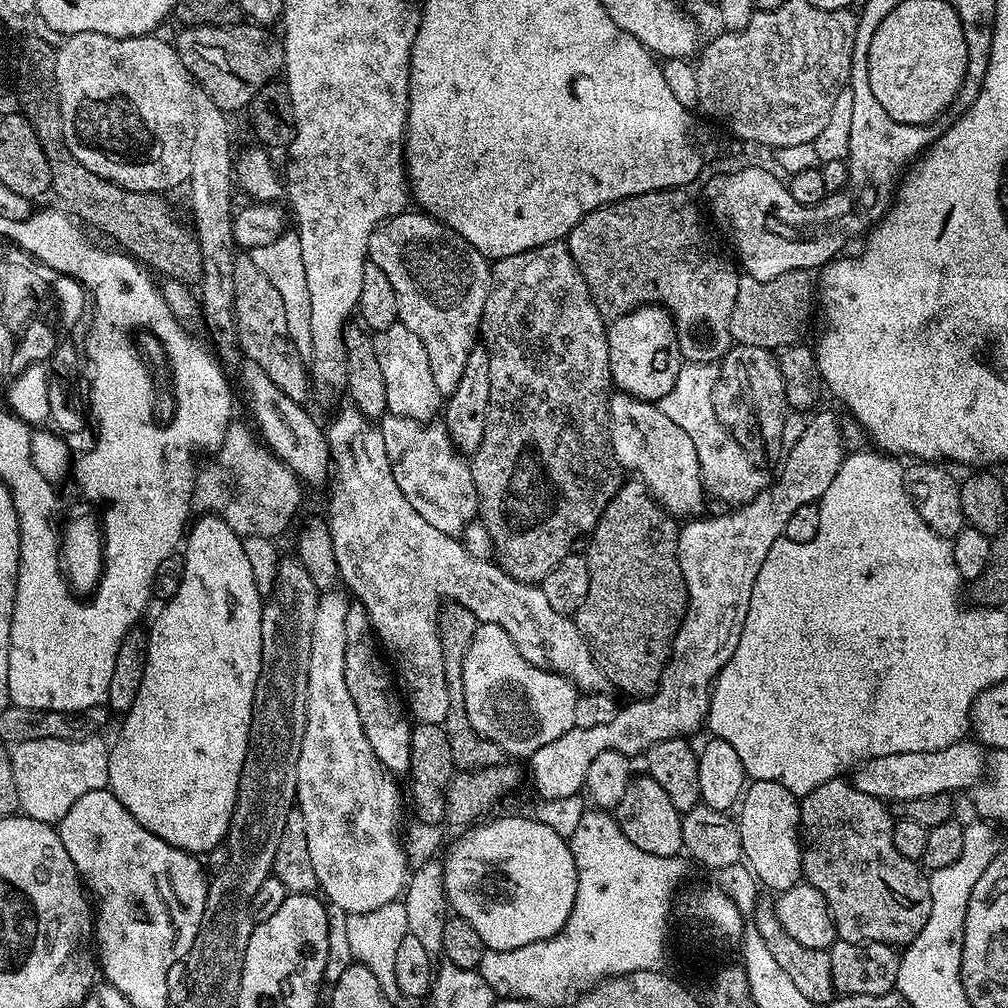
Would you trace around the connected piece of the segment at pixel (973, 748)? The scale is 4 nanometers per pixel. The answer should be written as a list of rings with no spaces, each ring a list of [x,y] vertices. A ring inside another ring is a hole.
[[[968,738],[942,750],[918,754],[886,754],[882,758],[866,760],[859,765],[854,772],[854,783],[858,790],[862,790],[862,794],[870,794],[885,802],[926,798],[927,795],[943,792],[958,794],[963,788],[971,790],[981,783],[986,772],[984,755],[985,749]]]

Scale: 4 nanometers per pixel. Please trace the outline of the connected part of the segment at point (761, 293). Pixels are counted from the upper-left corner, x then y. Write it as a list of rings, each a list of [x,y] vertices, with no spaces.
[[[790,270],[778,278],[756,280],[741,275],[734,310],[730,310],[730,334],[733,341],[746,346],[762,346],[775,350],[787,344],[798,344],[805,339],[808,319],[814,316],[814,280],[805,270]]]

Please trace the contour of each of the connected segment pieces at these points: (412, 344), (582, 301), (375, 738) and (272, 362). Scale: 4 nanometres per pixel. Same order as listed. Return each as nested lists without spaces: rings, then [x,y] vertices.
[[[397,322],[375,333],[374,350],[386,381],[388,412],[421,422],[431,421],[441,411],[442,397],[438,386],[434,386],[434,374],[430,374],[430,358],[426,358],[426,346],[422,346],[422,338],[418,338],[414,330]]]
[[[567,243],[543,244],[526,250],[522,254],[510,254],[491,265],[492,277],[486,294],[484,317],[480,320],[482,346],[490,358],[490,406],[486,414],[486,434],[482,434],[482,446],[471,453],[470,465],[474,486],[479,500],[478,520],[486,526],[492,539],[495,559],[508,576],[527,584],[539,585],[541,580],[573,551],[572,543],[581,536],[587,537],[596,527],[602,510],[614,498],[622,483],[622,469],[612,453],[612,443],[608,441],[608,397],[612,375],[610,374],[610,346],[605,317],[594,306],[590,290],[574,262],[570,258]]]
[[[359,602],[349,603],[346,610],[346,686],[350,689],[350,698],[354,698],[354,706],[358,706],[358,718],[362,718],[366,742],[370,742],[370,750],[378,754],[378,762],[382,762],[387,772],[407,773],[413,725],[407,724],[410,716],[406,705],[393,673],[378,647],[370,618],[364,605]]]
[[[244,254],[236,261],[236,333],[240,339],[239,351],[244,352],[251,363],[257,364],[292,400],[306,401],[310,376],[306,371],[306,358],[298,354],[298,346],[290,338],[290,330],[286,330],[286,306],[278,290],[270,286],[270,278],[254,266],[251,255]]]

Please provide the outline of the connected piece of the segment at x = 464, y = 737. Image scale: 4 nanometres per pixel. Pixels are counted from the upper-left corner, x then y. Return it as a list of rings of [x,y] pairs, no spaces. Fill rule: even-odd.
[[[448,602],[443,605],[438,616],[440,625],[440,645],[442,646],[442,670],[446,674],[446,690],[450,694],[450,711],[442,725],[446,738],[450,738],[450,754],[452,755],[453,769],[461,772],[473,772],[482,770],[486,766],[498,766],[505,763],[506,754],[502,746],[498,746],[489,740],[483,740],[470,726],[470,718],[466,718],[466,706],[462,694],[462,662],[466,658],[468,643],[476,633],[477,619],[466,606],[455,602]]]

